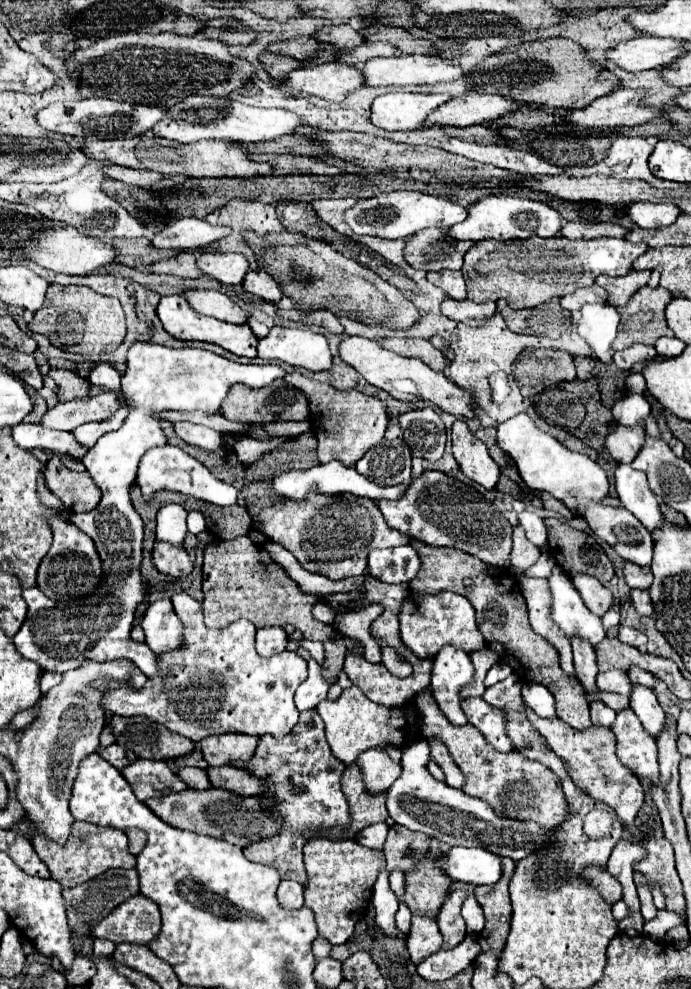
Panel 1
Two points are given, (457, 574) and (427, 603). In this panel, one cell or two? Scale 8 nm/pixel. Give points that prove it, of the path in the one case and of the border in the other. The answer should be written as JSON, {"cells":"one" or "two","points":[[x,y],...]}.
{"cells":"two","points":[[411,590],[430,594],[449,590],[460,596],[465,596],[470,601],[470,604],[473,604],[478,628],[485,640],[485,647]]}

